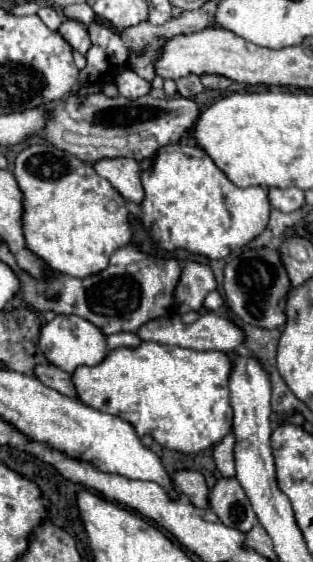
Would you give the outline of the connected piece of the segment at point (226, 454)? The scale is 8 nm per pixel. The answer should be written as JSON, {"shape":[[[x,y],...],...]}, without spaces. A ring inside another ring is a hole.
{"shape":[[[228,433],[222,441],[214,445],[214,463],[222,477],[234,477],[234,435]]]}

